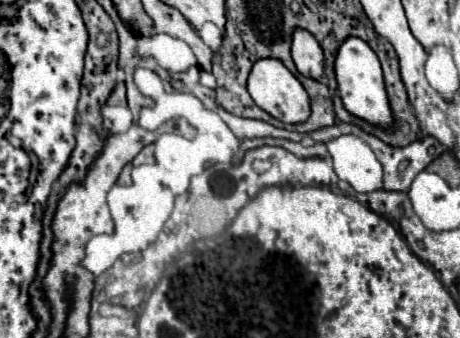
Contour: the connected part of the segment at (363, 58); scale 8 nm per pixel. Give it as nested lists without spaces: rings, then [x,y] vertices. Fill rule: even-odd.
[[[348,38],[340,46],[340,50],[336,54],[336,80],[338,80],[338,90],[340,90],[340,98],[344,102],[344,108],[352,116],[362,118],[368,124],[384,128],[384,130],[392,128],[394,116],[392,116],[392,110],[388,104],[388,94],[384,88],[380,60],[364,40]]]

